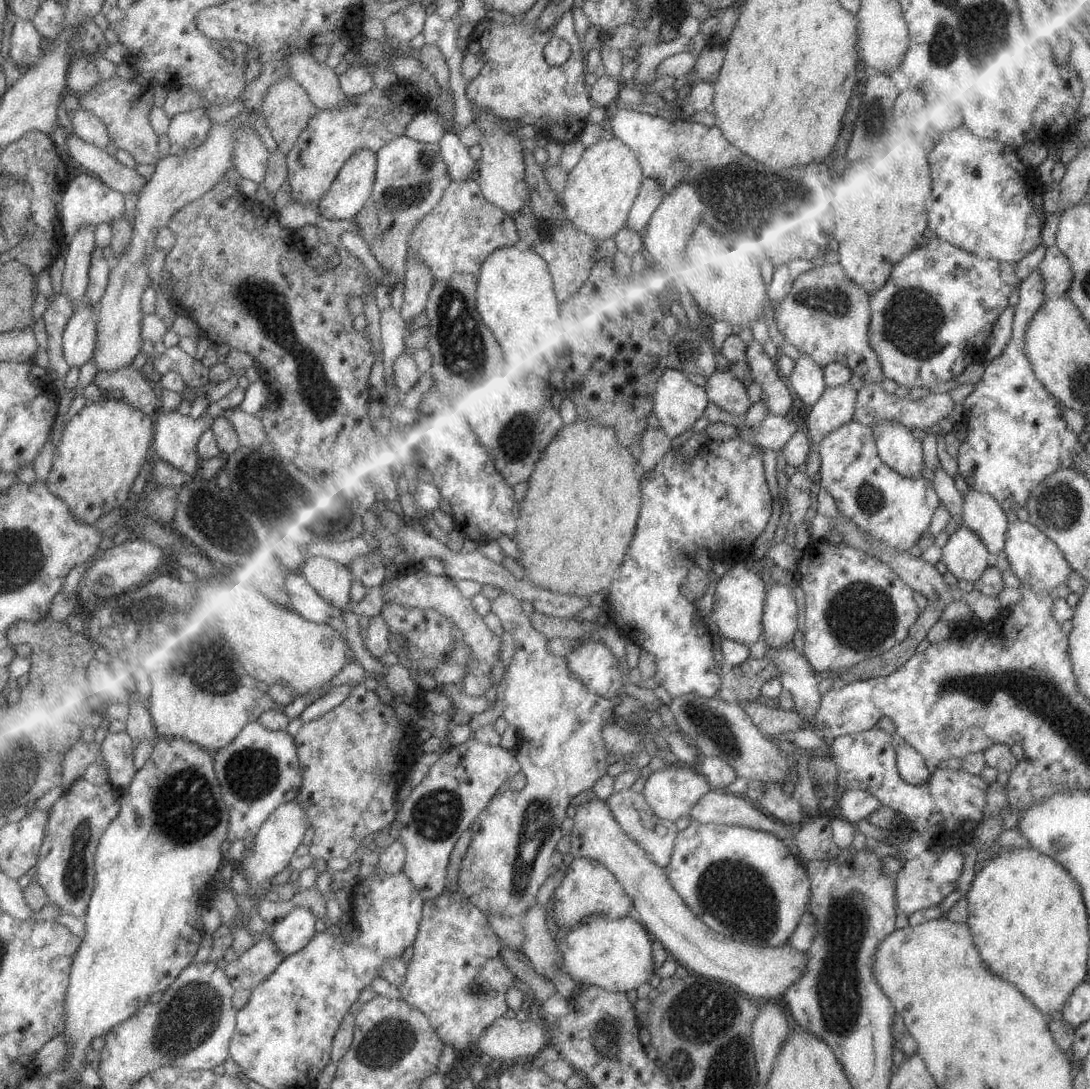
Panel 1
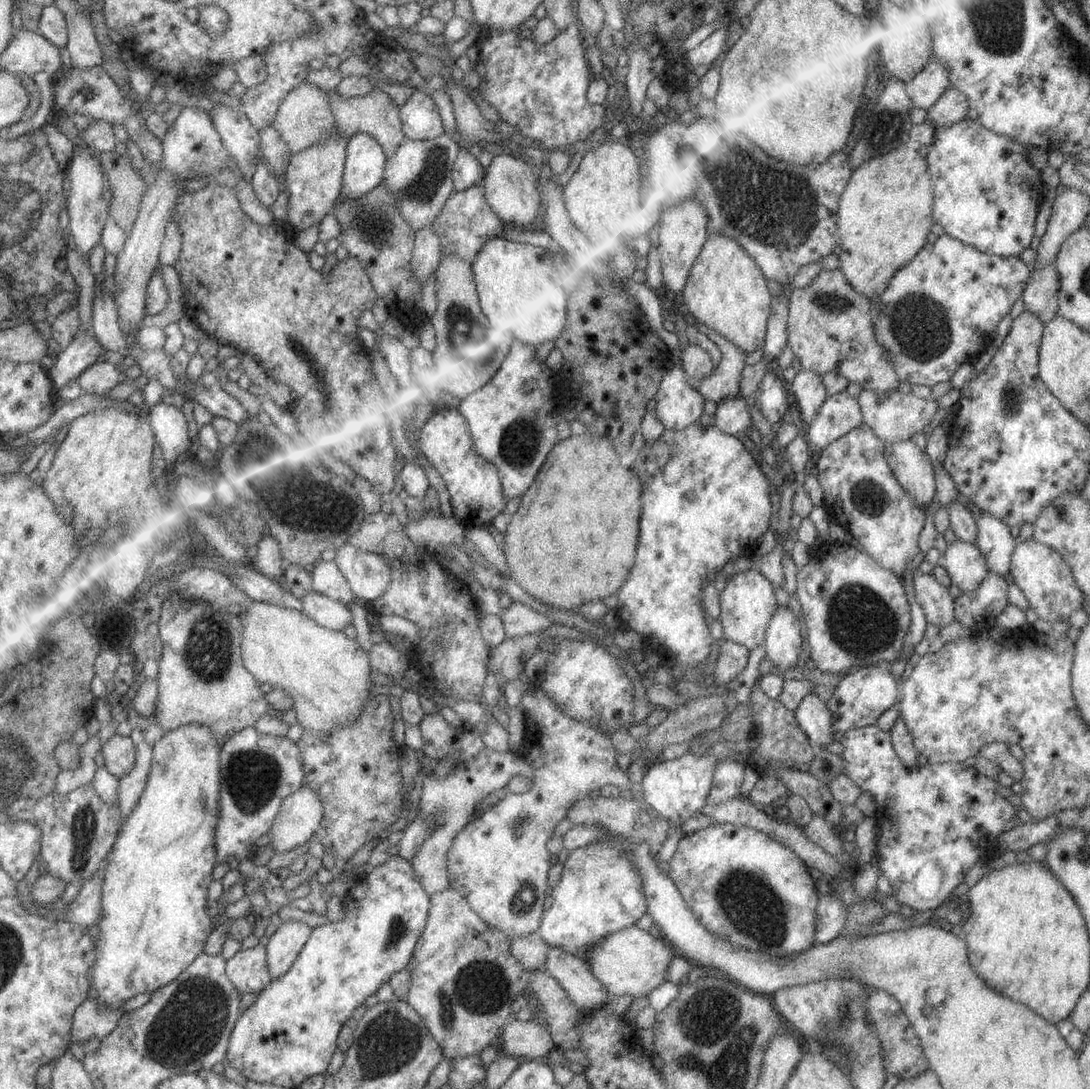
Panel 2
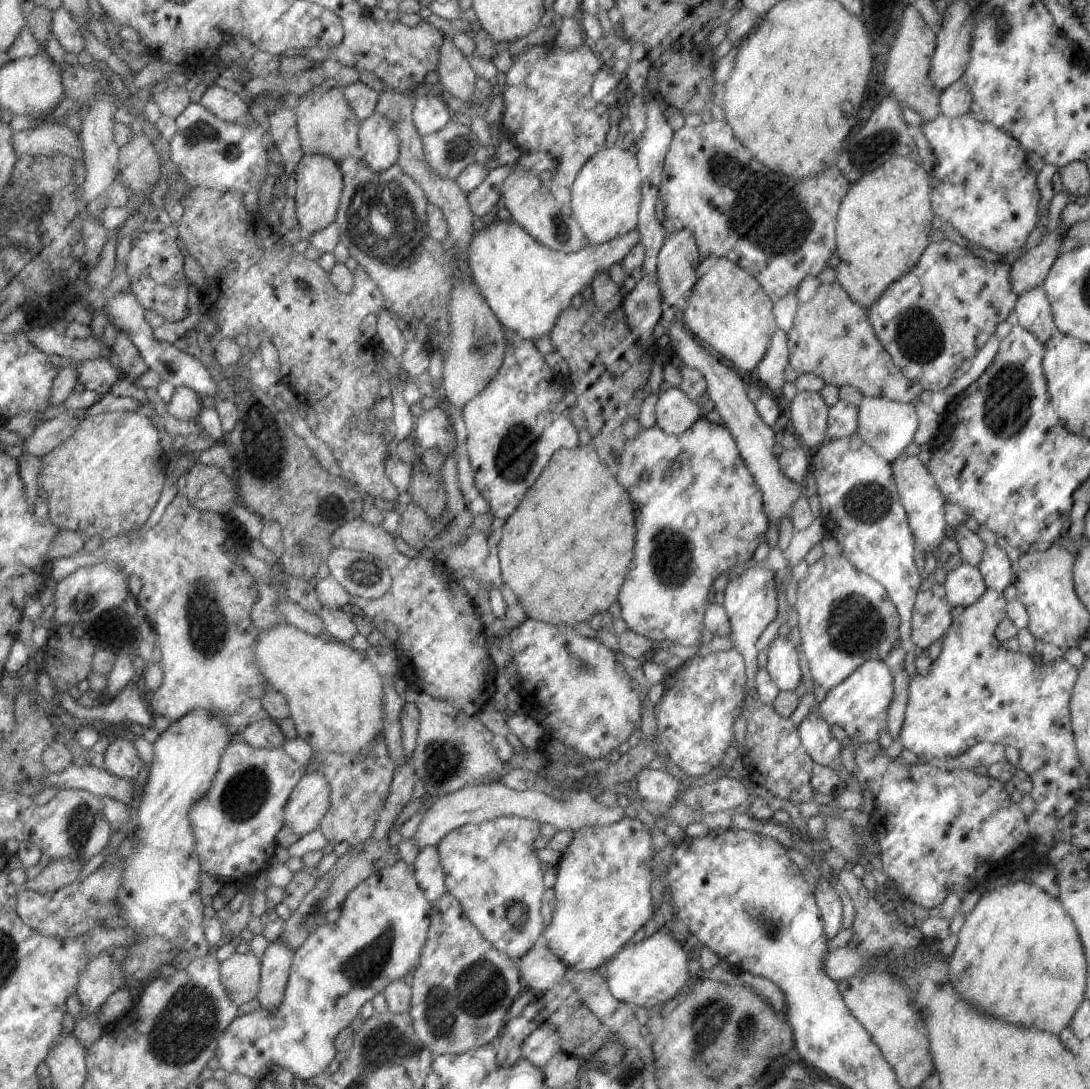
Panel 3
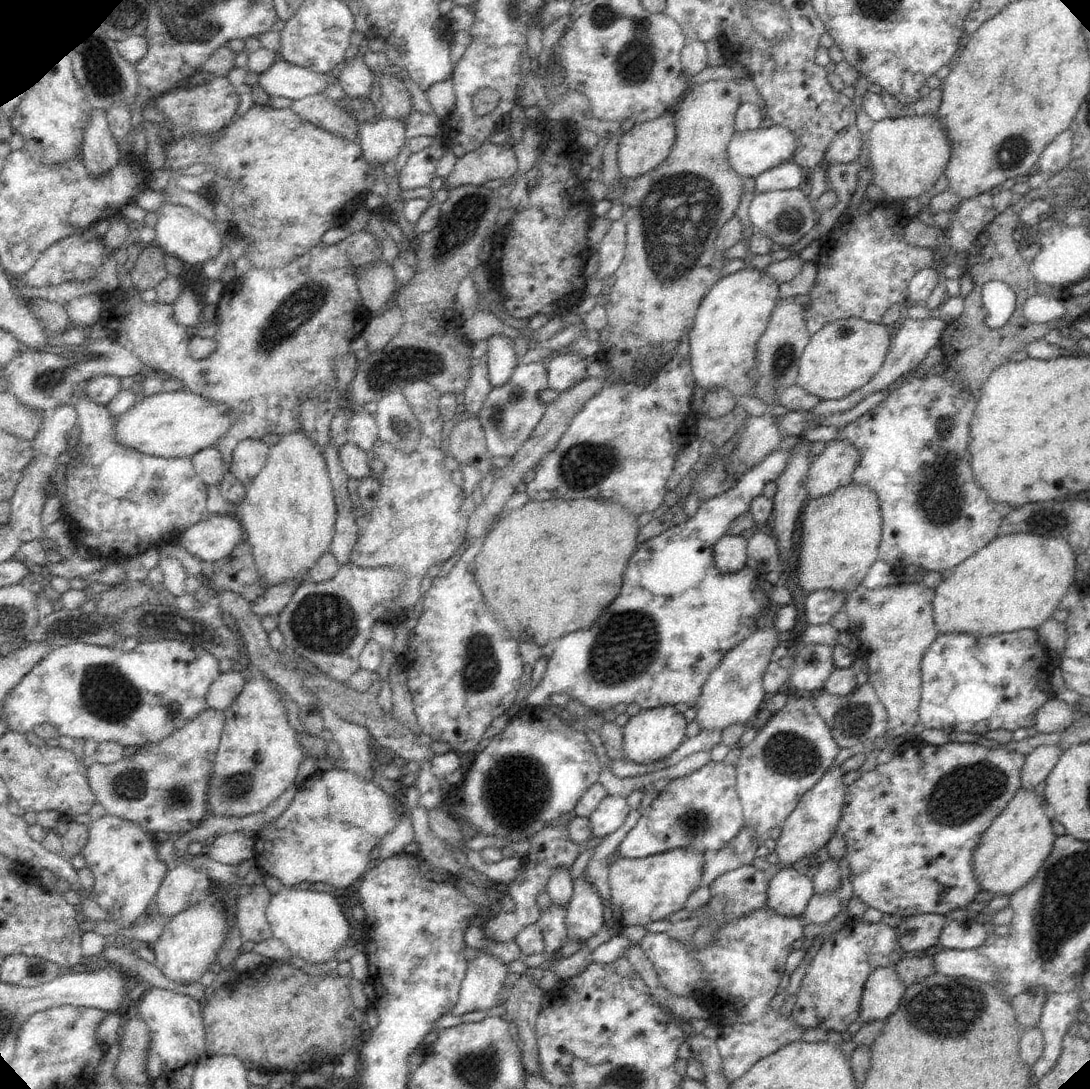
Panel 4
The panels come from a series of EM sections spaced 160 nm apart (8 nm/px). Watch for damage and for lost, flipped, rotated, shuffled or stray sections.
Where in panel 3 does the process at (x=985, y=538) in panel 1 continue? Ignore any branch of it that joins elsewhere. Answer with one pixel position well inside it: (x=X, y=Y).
(x=995, y=569)

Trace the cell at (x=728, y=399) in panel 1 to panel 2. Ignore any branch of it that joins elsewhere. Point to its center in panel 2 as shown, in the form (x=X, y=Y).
(x=724, y=381)

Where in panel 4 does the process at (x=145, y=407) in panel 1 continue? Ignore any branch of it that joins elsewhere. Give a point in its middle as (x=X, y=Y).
(x=356, y=80)

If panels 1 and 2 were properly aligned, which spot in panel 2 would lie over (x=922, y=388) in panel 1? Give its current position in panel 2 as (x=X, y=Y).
(x=921, y=388)

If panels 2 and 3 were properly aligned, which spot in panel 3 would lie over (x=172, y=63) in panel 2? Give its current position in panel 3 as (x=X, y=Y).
(x=177, y=59)

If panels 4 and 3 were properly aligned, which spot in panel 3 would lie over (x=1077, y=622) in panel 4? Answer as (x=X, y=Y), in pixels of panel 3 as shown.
(x=962, y=205)

